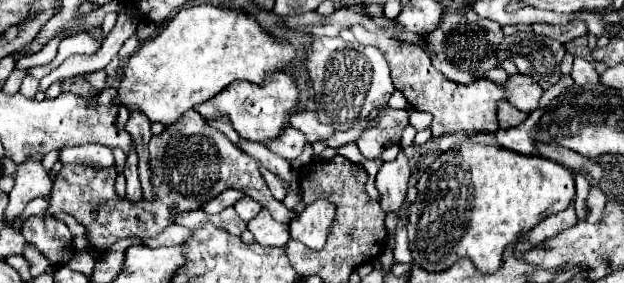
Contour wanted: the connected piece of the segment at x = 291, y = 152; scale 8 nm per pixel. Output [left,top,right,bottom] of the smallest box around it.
[266,126,306,160]

